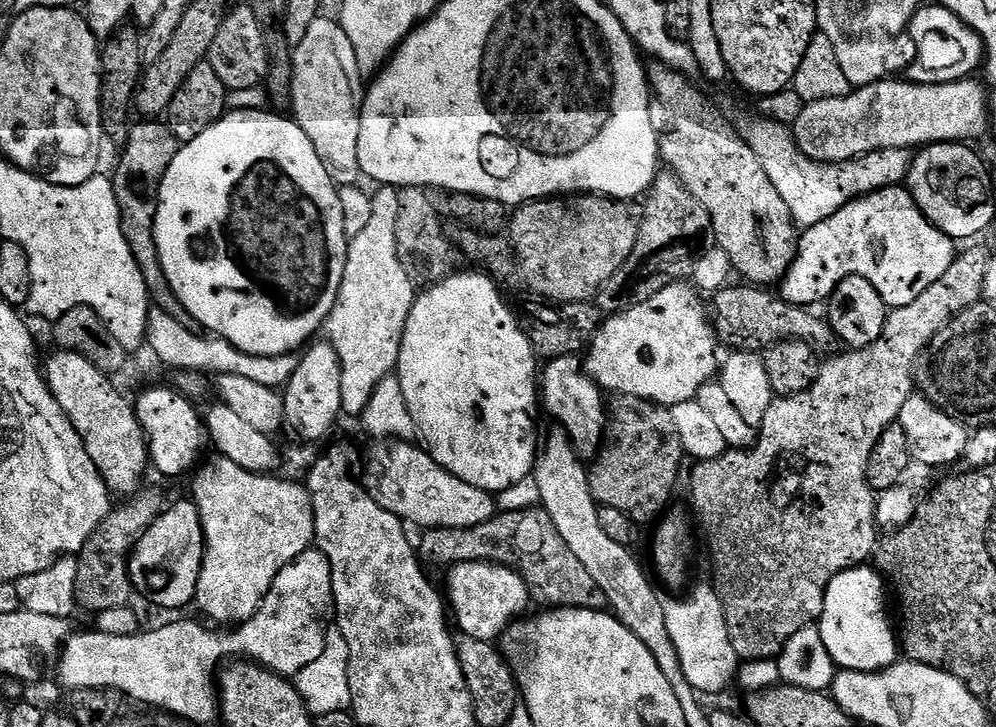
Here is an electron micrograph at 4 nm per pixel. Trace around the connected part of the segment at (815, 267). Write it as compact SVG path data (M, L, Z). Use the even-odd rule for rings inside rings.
M907 187L883 188L803 229L796 257L778 285L778 295L787 304L823 305L840 280L861 276L882 294L889 309L910 306L922 290L930 290L950 270L957 255L957 245L925 218Z

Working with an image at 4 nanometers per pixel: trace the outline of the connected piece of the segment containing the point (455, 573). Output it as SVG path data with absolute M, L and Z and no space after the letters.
M471 561L453 564L447 572L446 600L450 605L455 627L457 624L460 627L459 631L472 640L499 641L506 629L529 611L527 610L529 581L512 568L500 564Z

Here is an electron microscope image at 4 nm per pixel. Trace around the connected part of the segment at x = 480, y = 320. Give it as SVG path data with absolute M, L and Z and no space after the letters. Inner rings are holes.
M457 270L452 275L439 280L436 284L425 287L424 292L415 297L412 301L412 309L408 314L408 321L404 326L404 335L400 337L400 356L396 360L394 369L395 375L402 386L402 394L406 406L410 410L410 418L416 423L416 431L423 447L454 478L462 478L462 482L470 482L470 486L478 486L484 492L493 494L506 490L522 478L533 475L538 451L538 436L532 429L532 403L538 400L538 357L532 351L532 341L529 333L516 321L514 313L508 309L508 304L503 300L501 289L497 288L496 283L479 270Z

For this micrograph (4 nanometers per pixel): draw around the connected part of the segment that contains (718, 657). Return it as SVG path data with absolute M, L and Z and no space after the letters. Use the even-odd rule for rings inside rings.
M704 582L685 600L672 600L663 607L666 630L670 632L670 642L678 654L678 662L682 662L682 674L686 674L686 682L690 682L692 689L705 697L726 691L737 679L742 661L730 642L726 614L716 589L711 583Z

